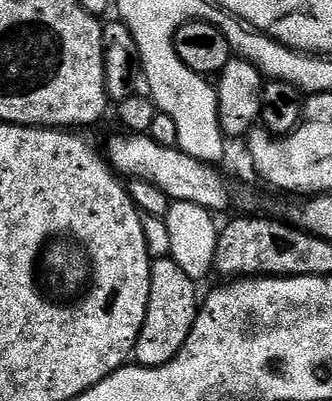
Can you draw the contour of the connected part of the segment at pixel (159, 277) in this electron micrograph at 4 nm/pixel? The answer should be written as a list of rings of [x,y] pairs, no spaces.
[[[172,257],[157,258],[153,261],[150,272],[150,300],[146,308],[146,320],[142,324],[140,335],[134,347],[134,358],[139,365],[161,366],[170,360],[174,360],[174,356],[178,356],[182,344],[186,344],[186,336],[190,336],[190,332],[194,328],[198,309],[196,290],[198,290],[197,283],[192,282],[190,276],[186,276],[186,272],[182,272],[182,268],[178,268],[178,264]]]

